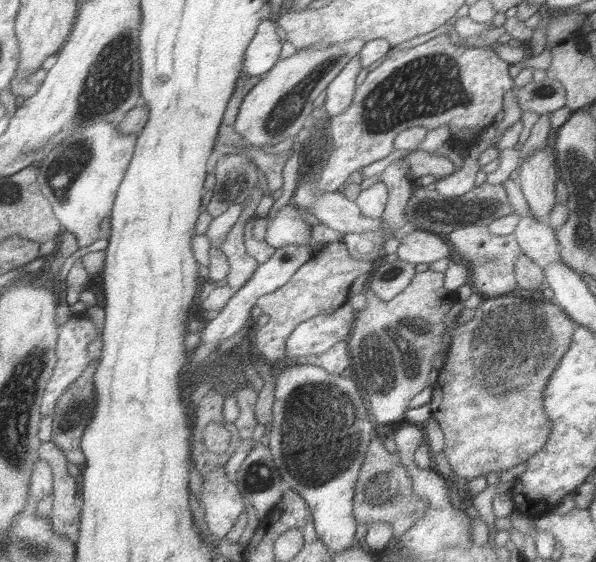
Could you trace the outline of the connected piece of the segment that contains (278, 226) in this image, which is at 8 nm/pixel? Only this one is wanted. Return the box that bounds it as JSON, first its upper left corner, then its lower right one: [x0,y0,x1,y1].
[265,202,309,250]

